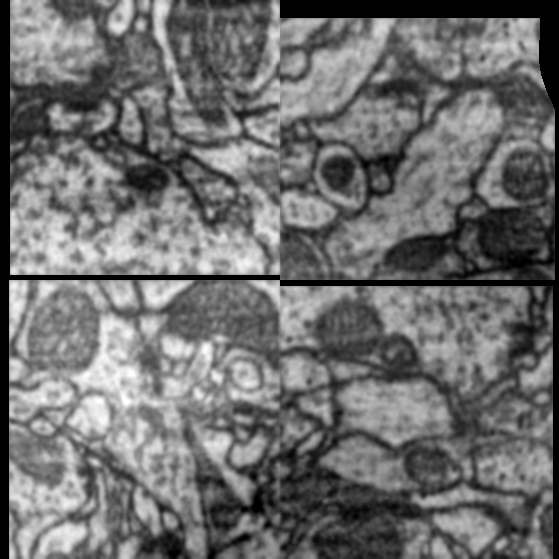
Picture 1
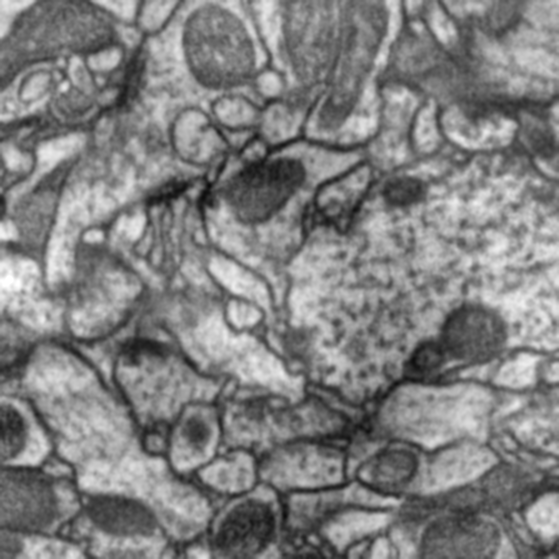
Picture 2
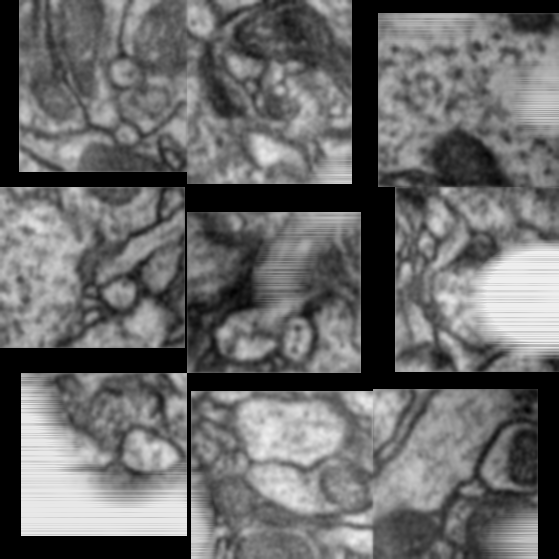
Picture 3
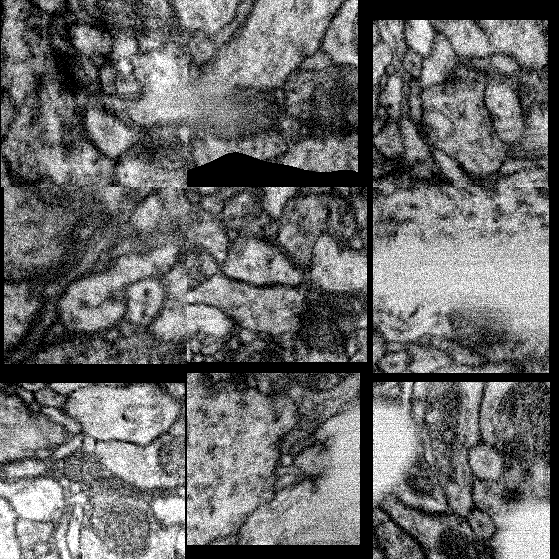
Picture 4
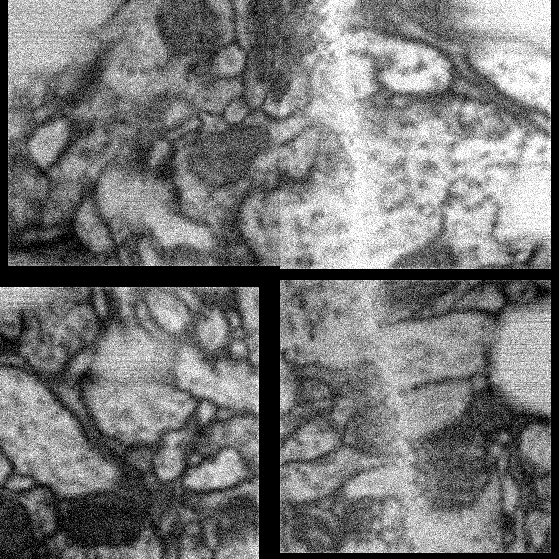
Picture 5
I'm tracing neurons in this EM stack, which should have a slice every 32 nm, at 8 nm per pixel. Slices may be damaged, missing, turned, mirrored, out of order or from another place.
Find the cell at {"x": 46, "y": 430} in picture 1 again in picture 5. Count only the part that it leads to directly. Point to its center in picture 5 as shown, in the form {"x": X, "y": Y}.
{"x": 237, "y": 111}

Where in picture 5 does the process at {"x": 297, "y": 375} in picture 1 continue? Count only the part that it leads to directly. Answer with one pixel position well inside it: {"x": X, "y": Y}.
{"x": 489, "y": 297}

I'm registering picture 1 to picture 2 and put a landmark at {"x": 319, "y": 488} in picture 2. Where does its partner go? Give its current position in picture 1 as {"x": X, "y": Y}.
{"x": 497, "y": 489}

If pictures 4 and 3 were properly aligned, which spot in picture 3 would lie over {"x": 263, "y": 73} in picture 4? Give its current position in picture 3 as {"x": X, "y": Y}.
{"x": 420, "y": 495}

